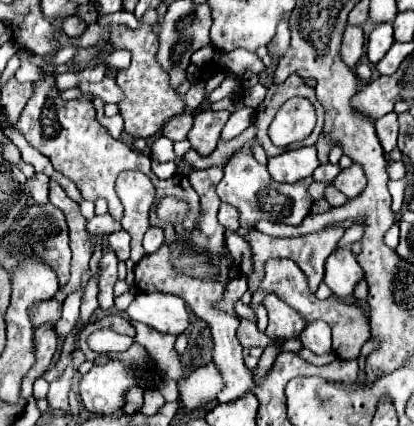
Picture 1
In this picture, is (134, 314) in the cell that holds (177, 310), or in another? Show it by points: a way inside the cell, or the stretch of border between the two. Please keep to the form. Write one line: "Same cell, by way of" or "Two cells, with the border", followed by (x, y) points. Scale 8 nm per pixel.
Same cell, by way of (156, 314)

